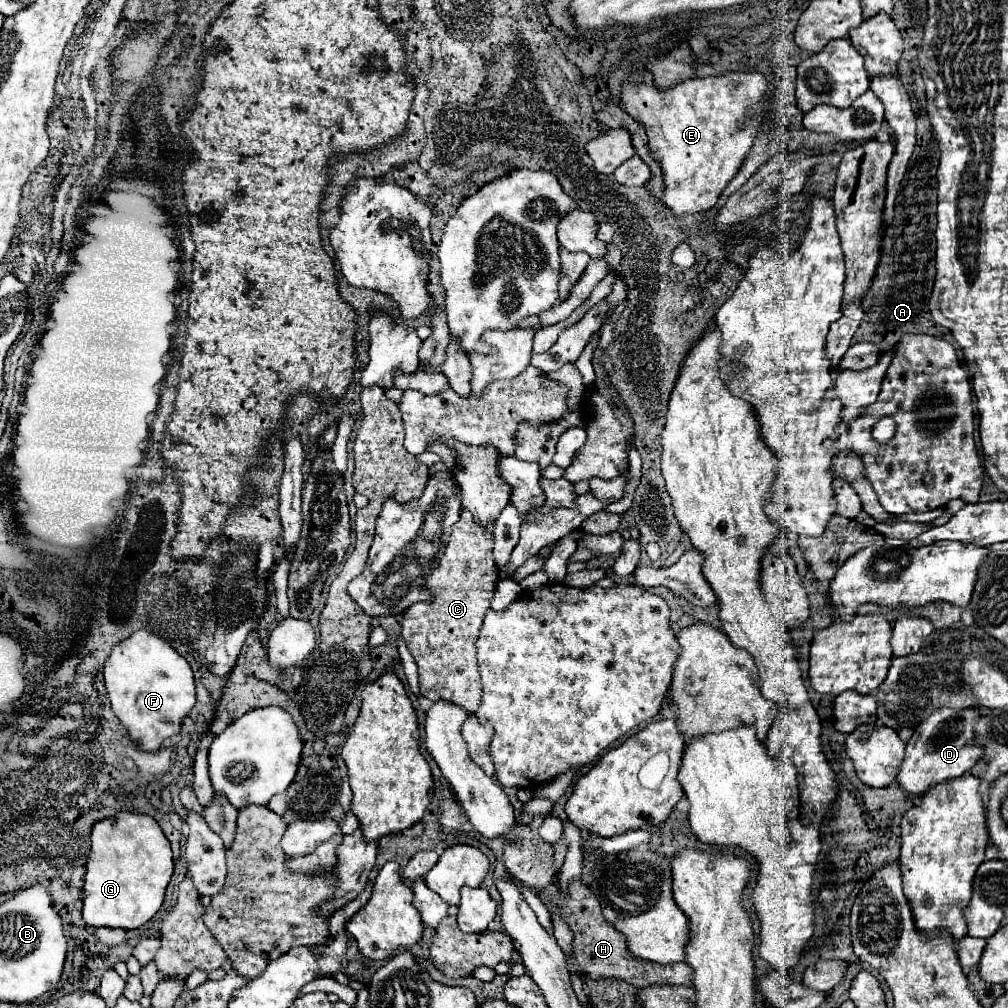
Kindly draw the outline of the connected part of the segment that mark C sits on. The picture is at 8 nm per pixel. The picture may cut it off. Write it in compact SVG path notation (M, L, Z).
M461 508L461 518L453 526L451 538L447 542L447 548L441 556L439 568L427 578L427 588L431 588L435 600L431 604L413 604L403 614L403 640L407 642L409 652L413 654L417 666L419 666L419 690L421 696L439 702L447 700L451 704L463 706L469 714L475 714L481 704L481 686L479 686L479 670L477 670L477 658L475 658L475 638L479 636L479 626L483 624L485 612L491 608L491 598L495 592L499 568L493 560L493 522L489 526L481 528L473 522L473 516L469 510Z

